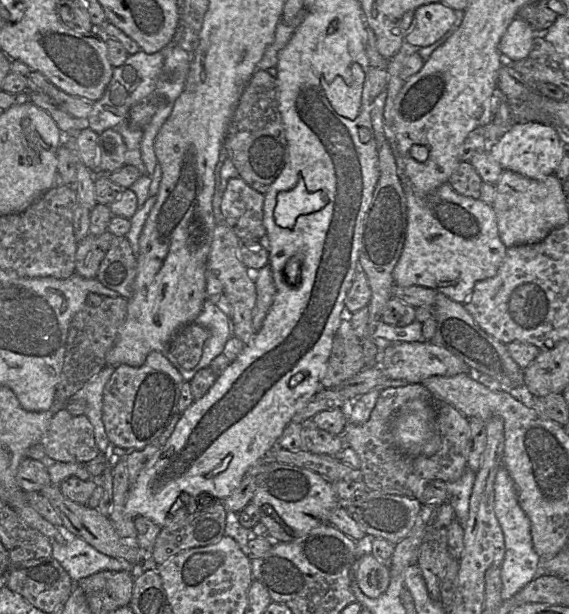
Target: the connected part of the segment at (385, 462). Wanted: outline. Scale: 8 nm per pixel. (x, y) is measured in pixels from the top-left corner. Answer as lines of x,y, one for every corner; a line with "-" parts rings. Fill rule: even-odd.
409,383
403,387
383,389
369,419
360,425
348,422
343,440
345,446
351,447
359,456
363,481
369,490
418,499
428,481
453,482
467,469
471,448
470,420
452,404
437,400
422,384
-
412,400
430,402
435,409
435,424
441,437
441,447
434,455
407,455
394,442
391,423
401,407

